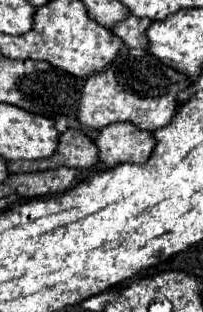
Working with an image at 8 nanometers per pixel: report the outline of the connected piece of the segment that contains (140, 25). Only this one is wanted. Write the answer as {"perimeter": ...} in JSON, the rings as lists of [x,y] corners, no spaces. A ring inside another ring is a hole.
{"perimeter":[[[127,16],[127,18],[121,20],[119,24],[111,26],[111,32],[115,32],[115,36],[119,36],[127,48],[139,48],[139,50],[145,50],[145,48],[147,48],[145,30],[147,30],[149,24],[151,24],[149,18]]]}

